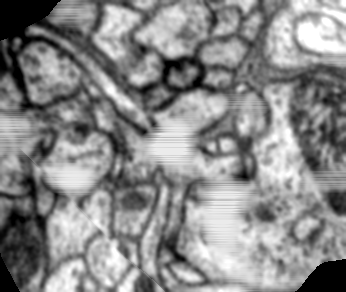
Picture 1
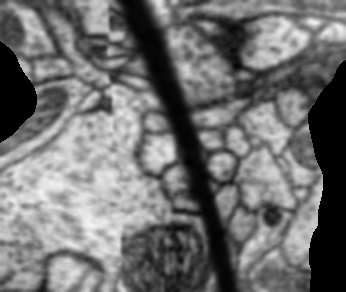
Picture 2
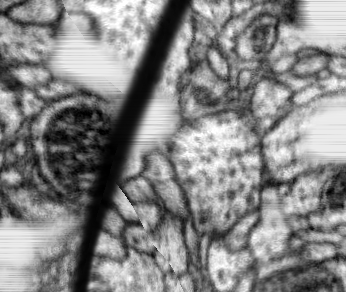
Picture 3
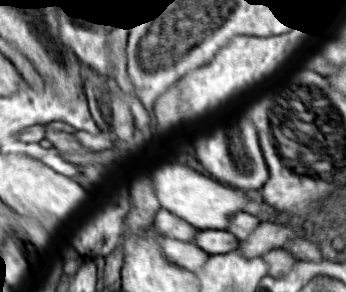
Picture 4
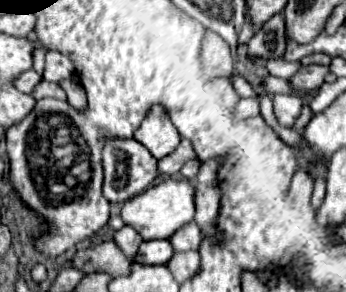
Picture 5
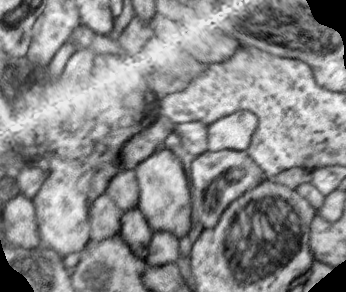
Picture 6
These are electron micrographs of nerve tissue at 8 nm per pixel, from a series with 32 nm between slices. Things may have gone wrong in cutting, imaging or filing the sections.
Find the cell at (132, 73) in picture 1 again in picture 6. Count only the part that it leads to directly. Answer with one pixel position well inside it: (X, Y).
(105, 220)

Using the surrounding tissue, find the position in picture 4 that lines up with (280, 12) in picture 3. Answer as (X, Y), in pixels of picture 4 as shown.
(82, 82)

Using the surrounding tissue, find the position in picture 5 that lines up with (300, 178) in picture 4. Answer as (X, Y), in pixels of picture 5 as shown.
(80, 200)

